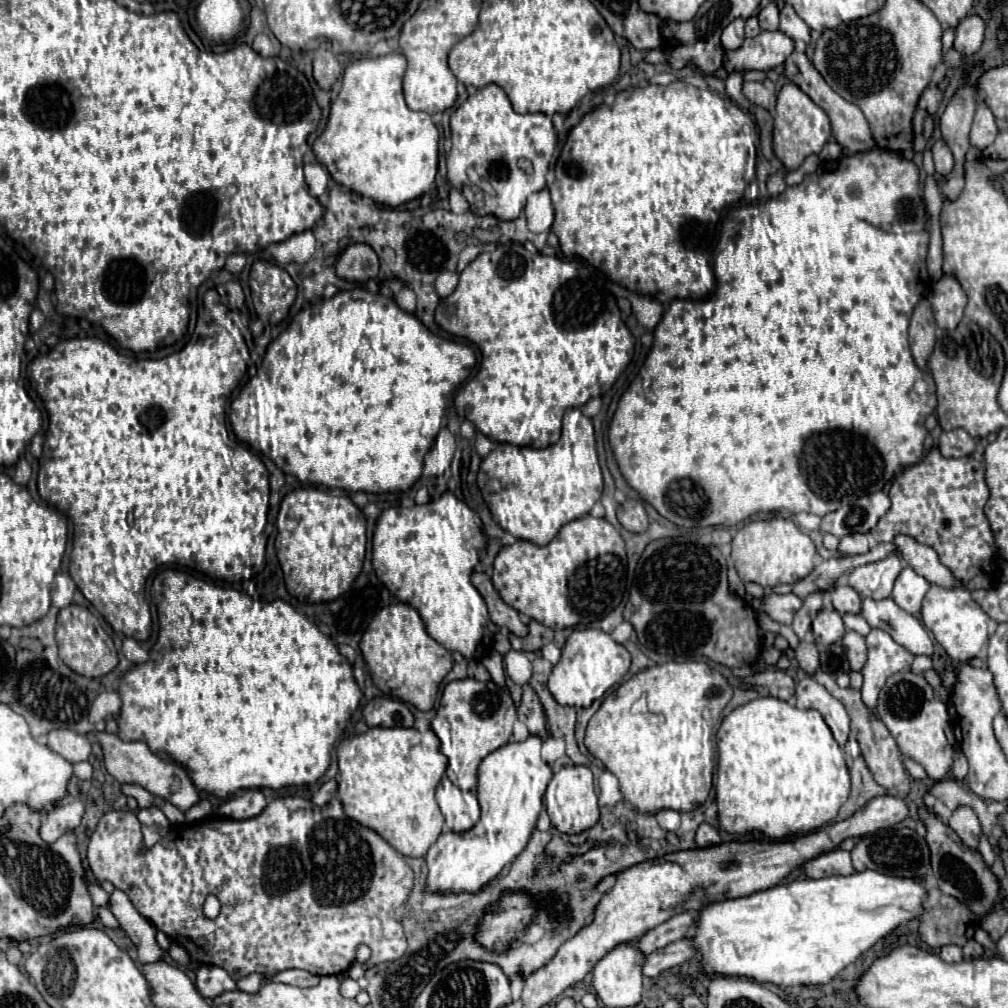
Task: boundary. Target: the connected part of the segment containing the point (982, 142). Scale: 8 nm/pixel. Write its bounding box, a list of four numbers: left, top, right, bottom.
[971,103,999,149]

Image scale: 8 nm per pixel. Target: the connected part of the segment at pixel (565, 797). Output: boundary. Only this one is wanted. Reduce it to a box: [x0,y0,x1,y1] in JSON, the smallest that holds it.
[543,765,599,835]

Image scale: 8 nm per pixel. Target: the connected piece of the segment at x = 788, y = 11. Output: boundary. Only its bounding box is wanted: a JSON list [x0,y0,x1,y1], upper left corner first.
[779,5,809,43]

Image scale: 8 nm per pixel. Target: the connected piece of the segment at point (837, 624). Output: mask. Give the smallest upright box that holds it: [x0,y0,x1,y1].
[813,609,845,645]

